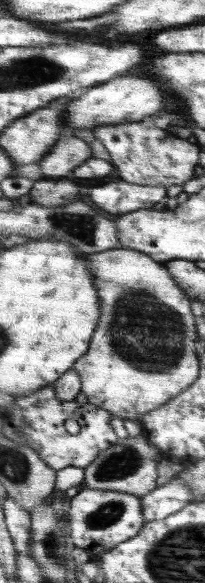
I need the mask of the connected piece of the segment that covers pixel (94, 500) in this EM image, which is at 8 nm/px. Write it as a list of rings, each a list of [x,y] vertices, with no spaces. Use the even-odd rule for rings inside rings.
[[[81,488],[70,501],[70,527],[67,536],[71,546],[84,548],[95,559],[123,541],[137,536],[146,524],[142,496],[117,490]]]

